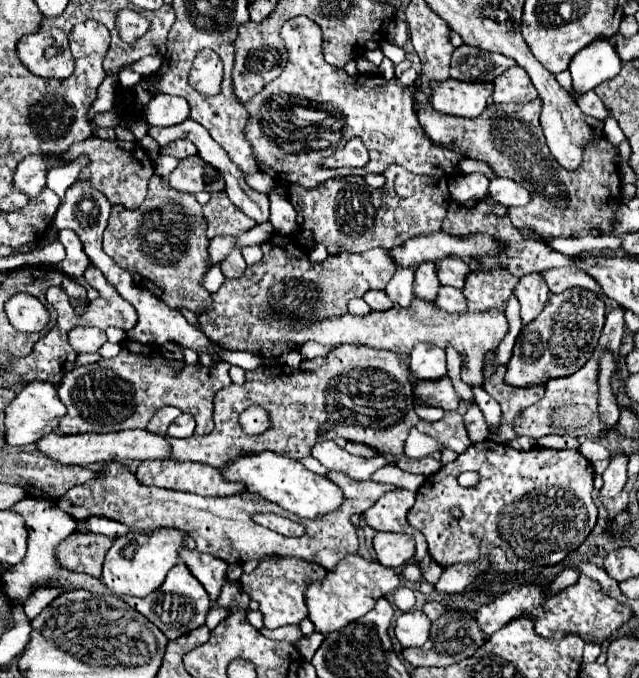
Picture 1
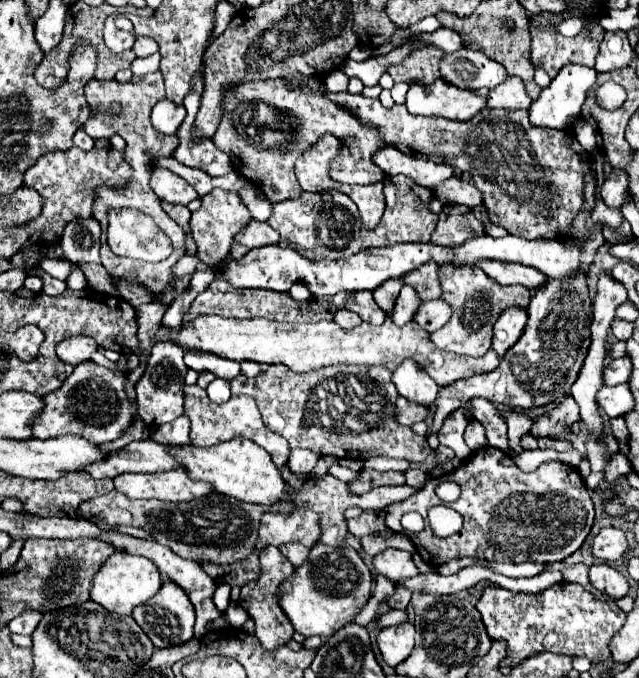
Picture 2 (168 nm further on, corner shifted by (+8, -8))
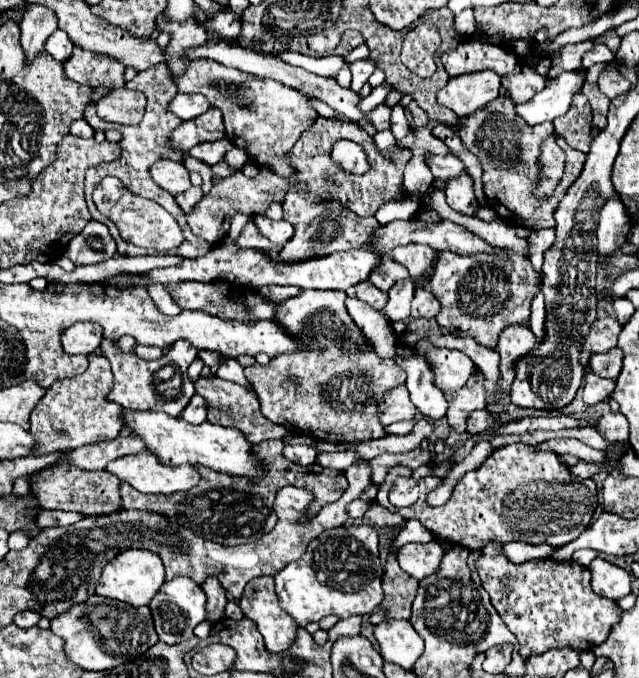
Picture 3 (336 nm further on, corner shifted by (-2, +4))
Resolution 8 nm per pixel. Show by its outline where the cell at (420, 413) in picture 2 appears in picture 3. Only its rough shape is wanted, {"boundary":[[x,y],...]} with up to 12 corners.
{"boundary":[[406,386],[386,392],[378,410],[384,426],[410,420],[416,406]]}

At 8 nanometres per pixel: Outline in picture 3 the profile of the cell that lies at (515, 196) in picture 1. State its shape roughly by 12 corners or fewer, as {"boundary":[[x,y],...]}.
{"boundary":[[454,156],[426,160],[434,178],[444,186],[466,174],[466,166]]}

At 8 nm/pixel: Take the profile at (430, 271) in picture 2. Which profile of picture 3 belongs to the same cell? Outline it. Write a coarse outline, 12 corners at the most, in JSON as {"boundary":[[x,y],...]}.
{"boundary":[[424,244],[392,250],[420,286],[438,252]]}

